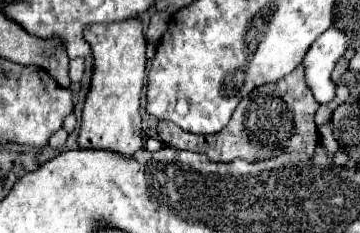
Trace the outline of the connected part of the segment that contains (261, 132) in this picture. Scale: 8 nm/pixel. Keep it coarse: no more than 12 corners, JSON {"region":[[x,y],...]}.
{"region":[[304,67],[254,89],[218,135],[160,123],[212,161],[314,155],[320,103]]}

